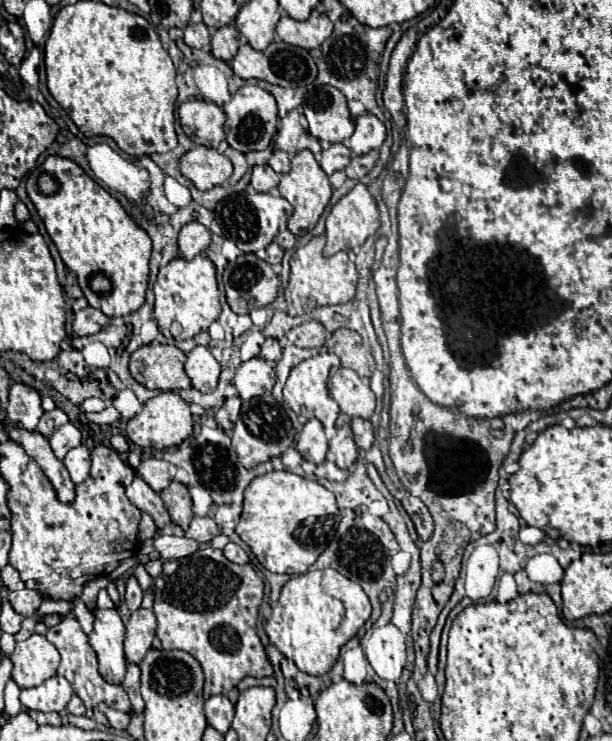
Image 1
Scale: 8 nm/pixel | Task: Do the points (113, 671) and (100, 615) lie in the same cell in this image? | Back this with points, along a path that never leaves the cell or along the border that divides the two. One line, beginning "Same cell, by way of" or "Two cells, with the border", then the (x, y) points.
Same cell, by way of (112, 622)

